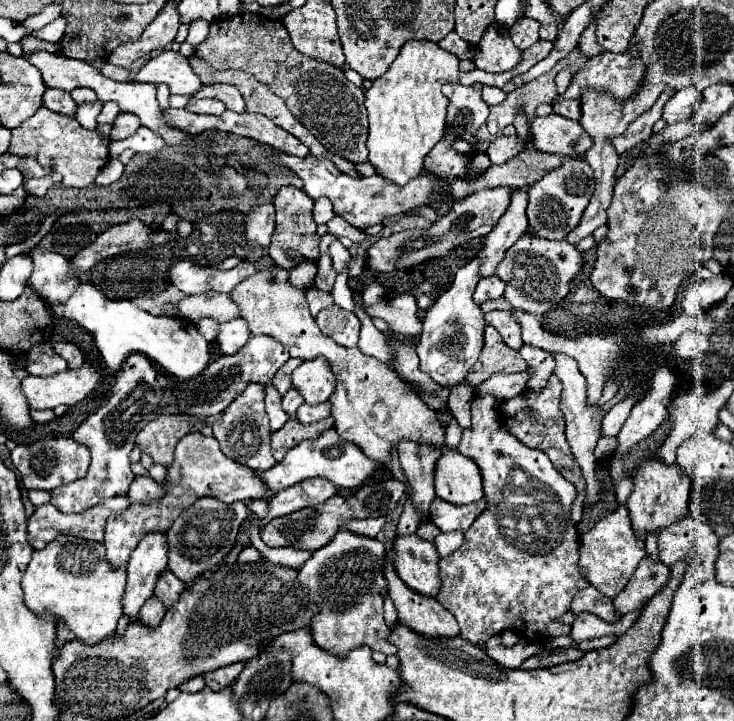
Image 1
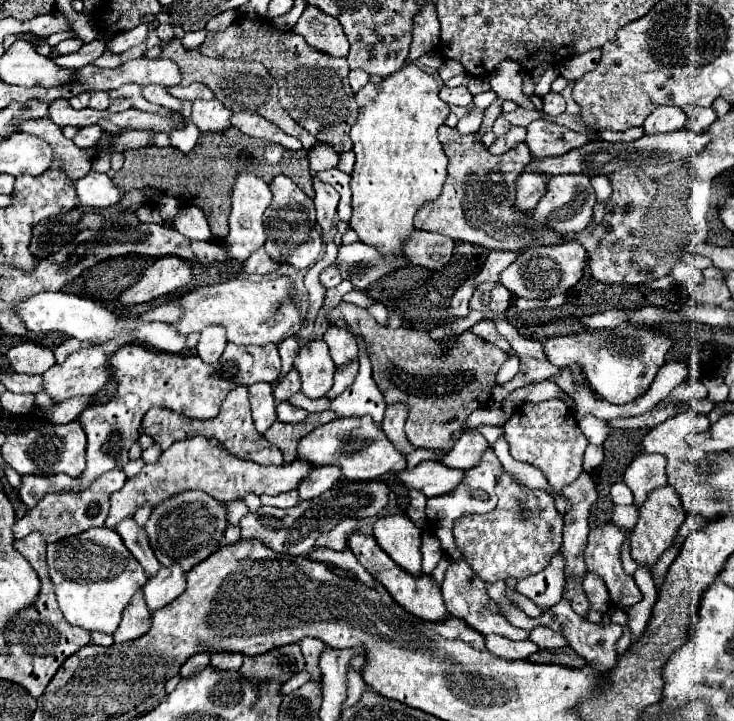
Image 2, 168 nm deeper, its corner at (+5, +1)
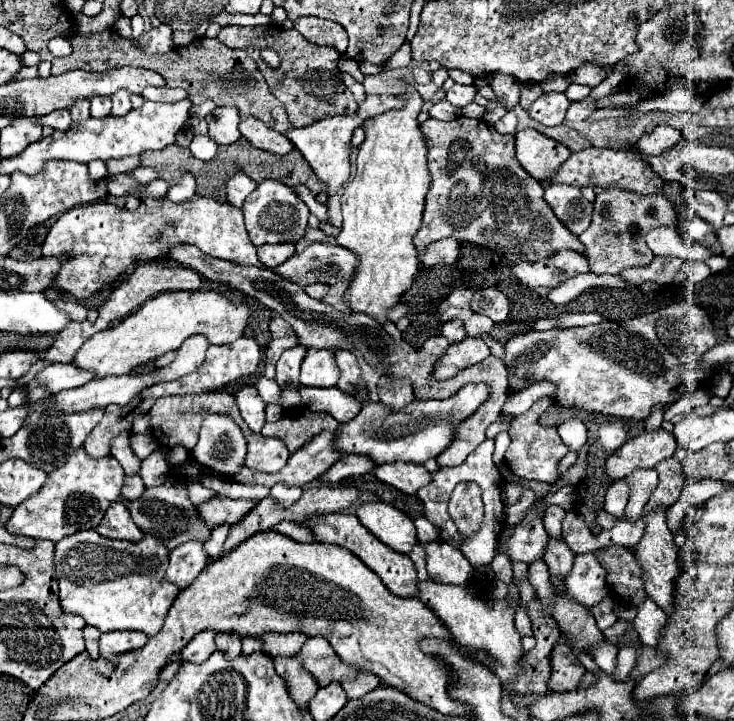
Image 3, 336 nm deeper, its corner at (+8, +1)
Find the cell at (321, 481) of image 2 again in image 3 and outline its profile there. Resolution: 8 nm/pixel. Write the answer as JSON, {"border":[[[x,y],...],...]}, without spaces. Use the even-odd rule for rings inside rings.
{"border":[[[347,454],[347,456],[339,458],[325,474],[321,474],[319,482],[321,484],[339,484],[343,478],[359,476],[359,474],[365,474],[371,470],[373,470],[373,462],[367,456]]]}

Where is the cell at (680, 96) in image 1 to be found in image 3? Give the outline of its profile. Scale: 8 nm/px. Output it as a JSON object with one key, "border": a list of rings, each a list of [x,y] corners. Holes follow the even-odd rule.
{"border":[[[655,126],[653,132],[645,132],[639,140],[637,140],[637,148],[643,154],[661,154],[665,150],[669,150],[671,146],[675,146],[681,138],[681,132],[673,126]]]}

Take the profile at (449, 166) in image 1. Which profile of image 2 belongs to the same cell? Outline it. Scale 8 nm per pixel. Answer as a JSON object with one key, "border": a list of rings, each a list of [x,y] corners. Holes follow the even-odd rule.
{"border":[[[440,126],[438,134],[448,156],[448,178],[444,182],[442,196],[434,204],[422,208],[414,218],[414,226],[418,230],[438,232],[452,240],[478,244],[488,250],[510,252],[566,242],[562,234],[536,222],[530,212],[520,212],[514,204],[516,180],[522,176],[524,166],[532,162],[530,150],[524,142],[516,144],[502,156],[494,156],[474,134],[462,136],[456,128],[448,126]]]}

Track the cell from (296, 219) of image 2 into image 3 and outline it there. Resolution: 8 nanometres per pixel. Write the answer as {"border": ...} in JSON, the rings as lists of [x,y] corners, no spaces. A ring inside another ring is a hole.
{"border":[[[263,180],[243,204],[243,216],[249,238],[255,246],[283,244],[283,242],[299,244],[305,238],[309,208],[287,184],[279,184],[279,180]]]}

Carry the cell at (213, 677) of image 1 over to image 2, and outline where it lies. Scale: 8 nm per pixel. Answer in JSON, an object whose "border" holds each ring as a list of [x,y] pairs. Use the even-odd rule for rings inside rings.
{"border":[[[214,652],[210,656],[210,666],[222,670],[238,670],[242,666],[242,658],[238,652]]]}

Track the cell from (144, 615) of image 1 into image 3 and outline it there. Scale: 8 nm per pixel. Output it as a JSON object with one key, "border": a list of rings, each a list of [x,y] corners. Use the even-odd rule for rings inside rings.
{"border":[[[187,542],[169,554],[169,566],[165,580],[175,584],[179,590],[193,584],[207,564],[207,552],[201,542]]]}

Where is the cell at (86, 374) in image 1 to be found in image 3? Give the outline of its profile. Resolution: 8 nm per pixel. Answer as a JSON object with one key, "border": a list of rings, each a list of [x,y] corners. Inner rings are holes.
{"border":[[[211,290],[165,292],[147,300],[137,312],[123,318],[117,326],[105,328],[91,336],[75,354],[73,364],[81,370],[95,372],[95,378],[123,376],[135,366],[157,360],[169,350],[177,350],[193,334],[205,334],[211,344],[229,344],[243,336],[251,322],[253,308],[247,300],[233,302],[229,296]]]}

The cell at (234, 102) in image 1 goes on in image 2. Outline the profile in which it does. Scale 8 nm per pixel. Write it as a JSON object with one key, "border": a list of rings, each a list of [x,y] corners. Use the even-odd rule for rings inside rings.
{"border":[[[190,84],[186,88],[184,86],[172,86],[172,88],[166,88],[166,92],[178,100],[190,100],[190,102],[200,100],[200,98],[204,98],[204,100],[214,98],[214,94],[204,84]]]}

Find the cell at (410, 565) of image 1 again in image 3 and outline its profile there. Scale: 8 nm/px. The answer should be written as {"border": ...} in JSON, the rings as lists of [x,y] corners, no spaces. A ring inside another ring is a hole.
{"border":[[[385,502],[359,506],[357,518],[369,532],[373,532],[383,544],[387,544],[395,552],[409,554],[411,548],[417,544],[413,520]]]}

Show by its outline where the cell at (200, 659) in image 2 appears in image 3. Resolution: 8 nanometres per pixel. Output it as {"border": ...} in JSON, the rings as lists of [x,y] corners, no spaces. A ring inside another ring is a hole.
{"border":[[[207,630],[207,632],[197,634],[197,636],[191,640],[191,644],[187,644],[187,648],[183,648],[183,652],[181,652],[179,656],[181,656],[181,662],[201,664],[201,662],[205,662],[213,652],[215,652],[215,634],[213,634],[211,630]]]}

